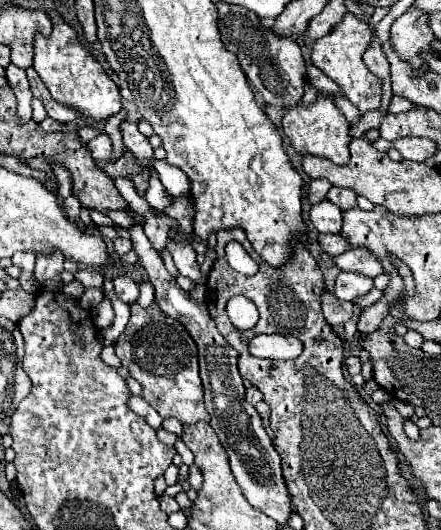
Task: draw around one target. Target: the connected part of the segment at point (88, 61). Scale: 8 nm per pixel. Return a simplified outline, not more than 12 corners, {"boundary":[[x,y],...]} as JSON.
{"boundary":[[60,16],[34,34],[52,98],[92,118],[122,108],[118,86]]}

